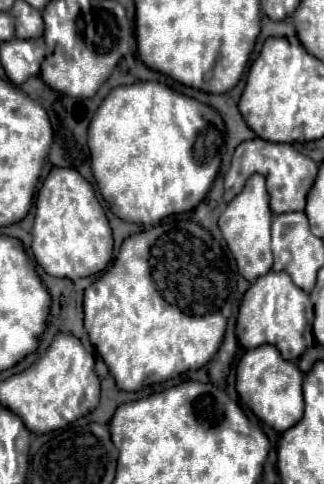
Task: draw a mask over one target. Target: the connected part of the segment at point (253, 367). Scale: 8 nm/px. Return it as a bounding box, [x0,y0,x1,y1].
[236,345,304,433]

